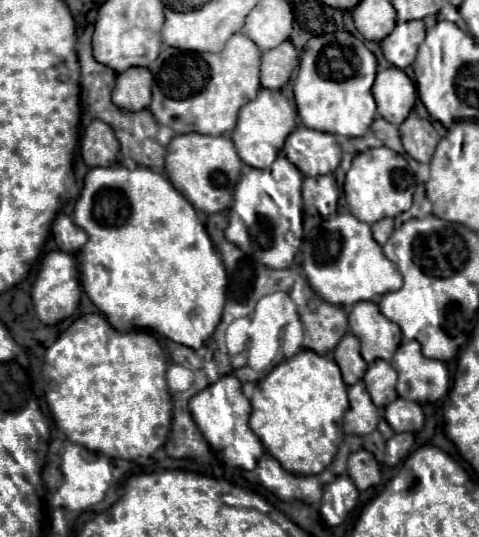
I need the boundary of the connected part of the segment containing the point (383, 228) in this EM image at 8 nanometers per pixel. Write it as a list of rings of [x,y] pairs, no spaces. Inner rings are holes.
[[[382,219],[382,221],[378,221],[378,223],[372,225],[374,239],[376,239],[380,245],[384,245],[384,243],[388,241],[388,237],[392,235],[392,231],[394,231],[394,219]]]

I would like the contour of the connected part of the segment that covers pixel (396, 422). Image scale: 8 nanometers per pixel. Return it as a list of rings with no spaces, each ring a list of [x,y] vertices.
[[[398,397],[392,401],[392,405],[386,407],[386,421],[396,433],[416,433],[424,427],[424,413],[418,403]]]

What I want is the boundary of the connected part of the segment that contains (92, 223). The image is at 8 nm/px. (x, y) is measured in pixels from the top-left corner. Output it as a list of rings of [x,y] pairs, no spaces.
[[[94,167],[86,173],[84,189],[76,199],[72,219],[90,237],[78,255],[78,259],[82,259],[80,271],[84,291],[108,317],[110,325],[118,331],[136,327],[154,329],[158,335],[176,343],[200,349],[222,317],[226,271],[196,209],[172,187],[168,177],[146,167]]]

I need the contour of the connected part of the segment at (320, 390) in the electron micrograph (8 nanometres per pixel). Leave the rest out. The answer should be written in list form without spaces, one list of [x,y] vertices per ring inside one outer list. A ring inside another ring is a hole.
[[[308,349],[300,351],[276,365],[262,381],[258,381],[250,401],[250,429],[286,471],[314,475],[322,473],[332,463],[342,441],[340,431],[344,409],[348,409],[346,385],[332,357]]]

